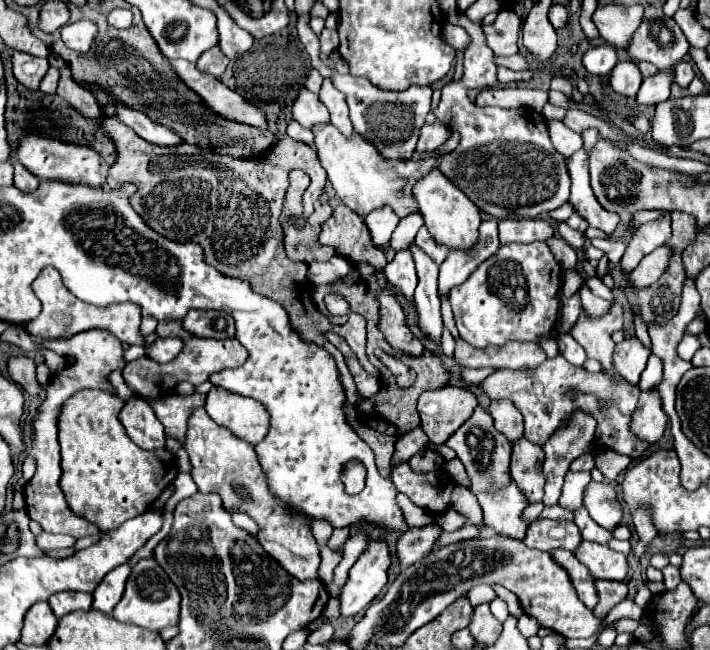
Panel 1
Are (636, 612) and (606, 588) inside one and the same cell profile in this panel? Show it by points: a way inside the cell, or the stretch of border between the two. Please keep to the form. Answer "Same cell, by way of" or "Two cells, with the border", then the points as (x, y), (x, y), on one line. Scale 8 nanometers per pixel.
Two cells, with the border (603, 619), (606, 618), (610, 611), (616, 605), (618, 605), (618, 603), (621, 603), (625, 598), (627, 598)

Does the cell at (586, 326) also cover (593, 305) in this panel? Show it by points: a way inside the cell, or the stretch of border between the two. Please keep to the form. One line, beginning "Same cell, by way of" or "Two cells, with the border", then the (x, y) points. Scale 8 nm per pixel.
Two cells, with the border (583, 310), (586, 311), (586, 313), (590, 317), (601, 317), (602, 315), (608, 313), (610, 307), (612, 306), (612, 302)

